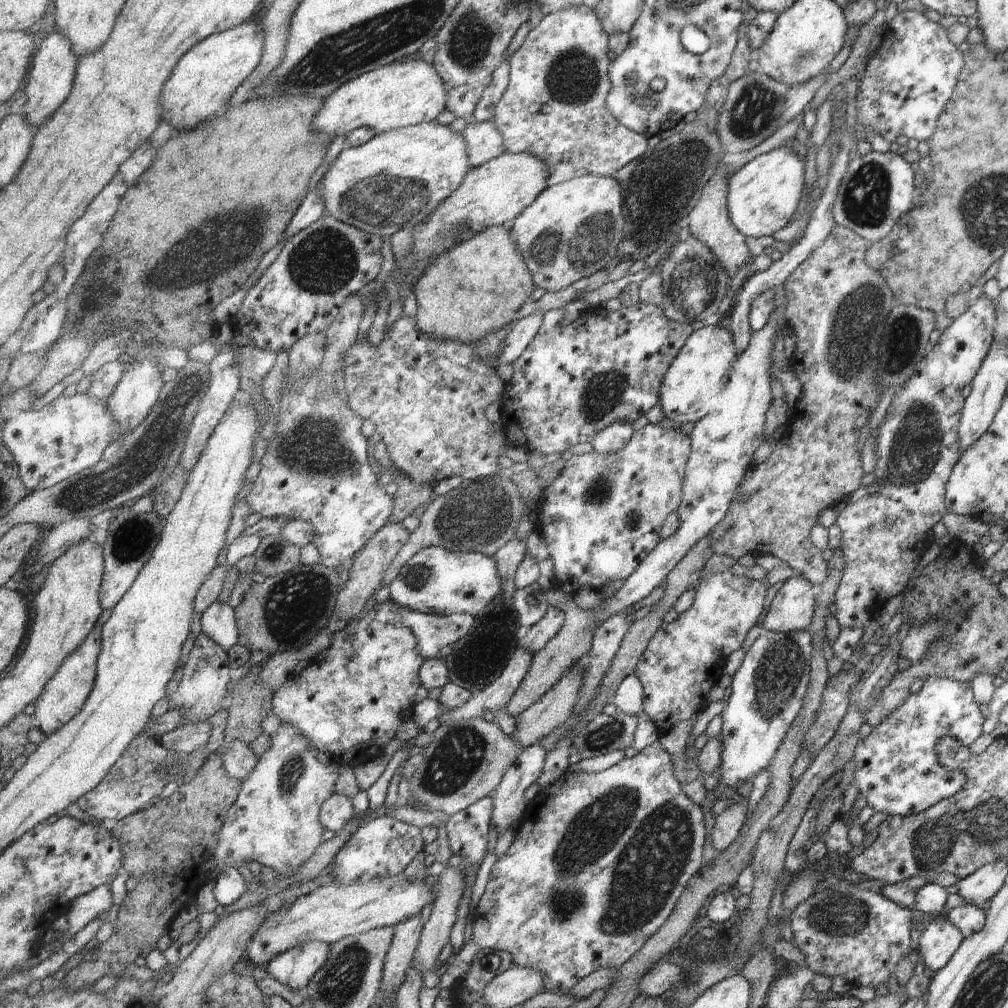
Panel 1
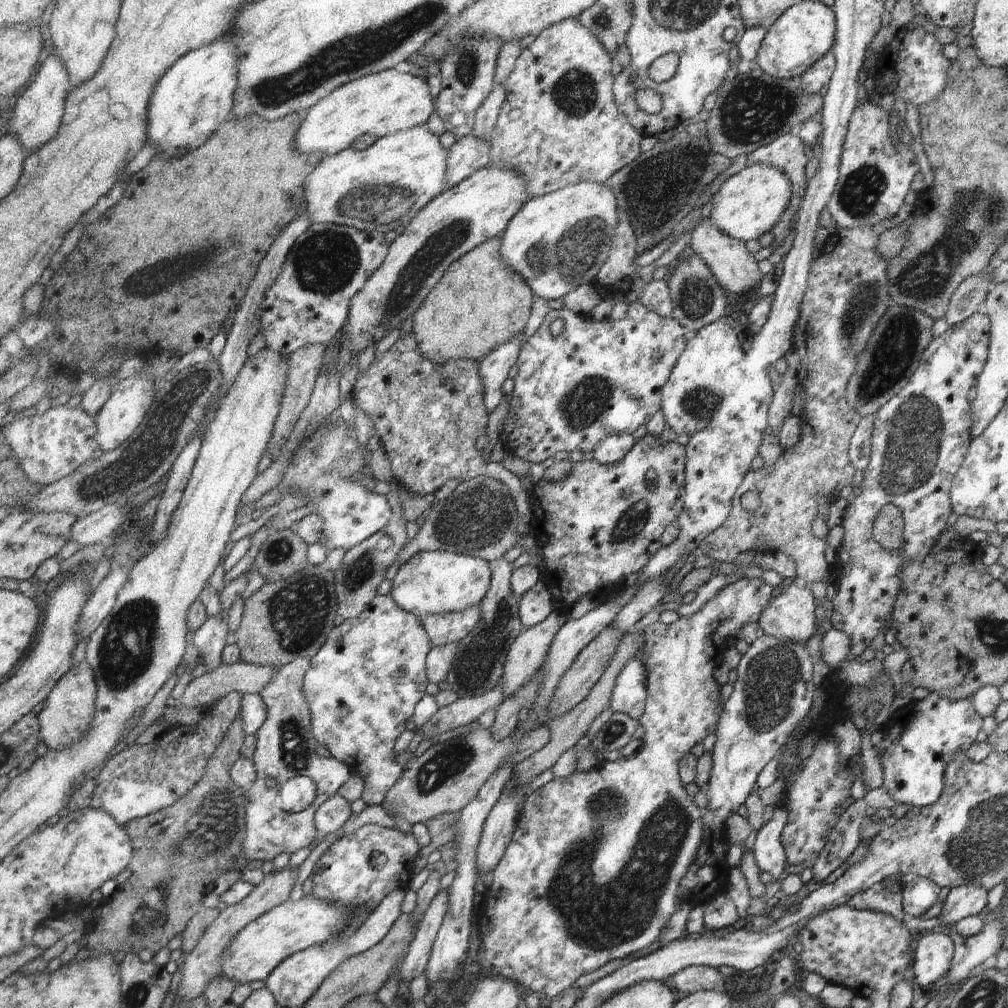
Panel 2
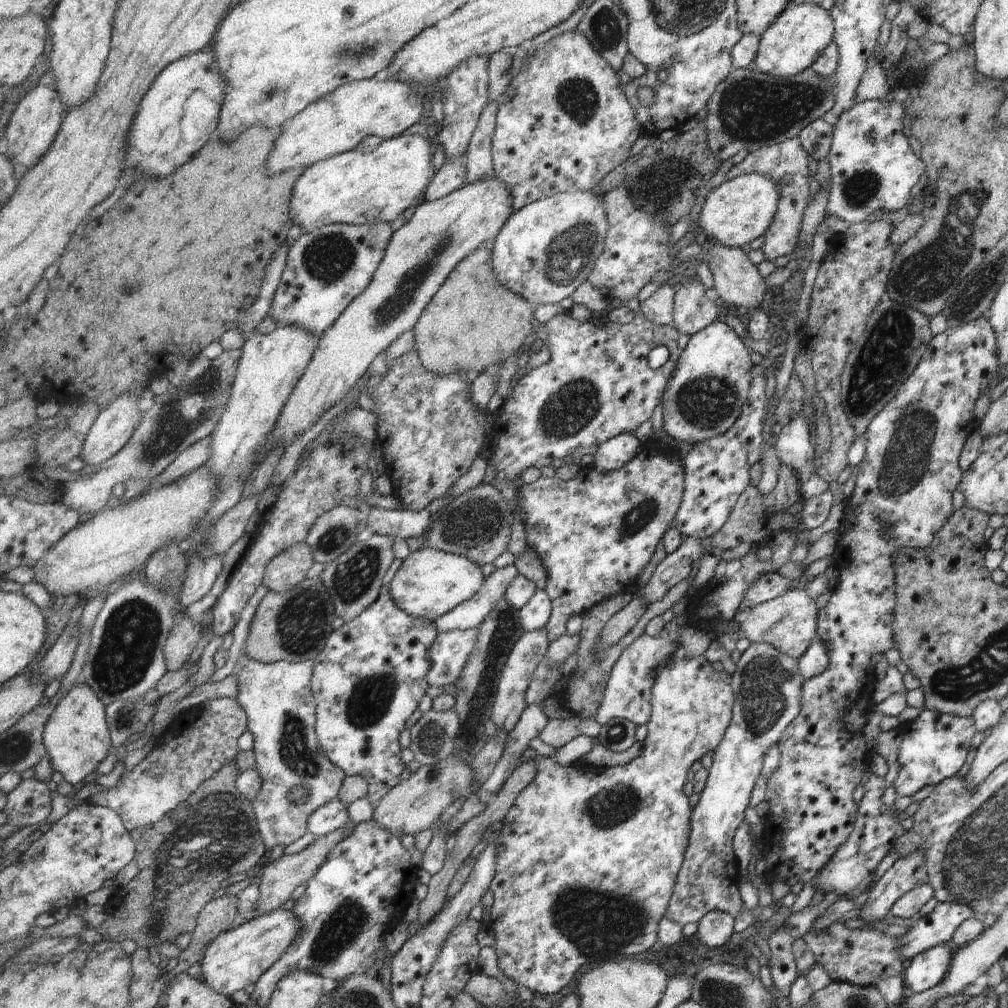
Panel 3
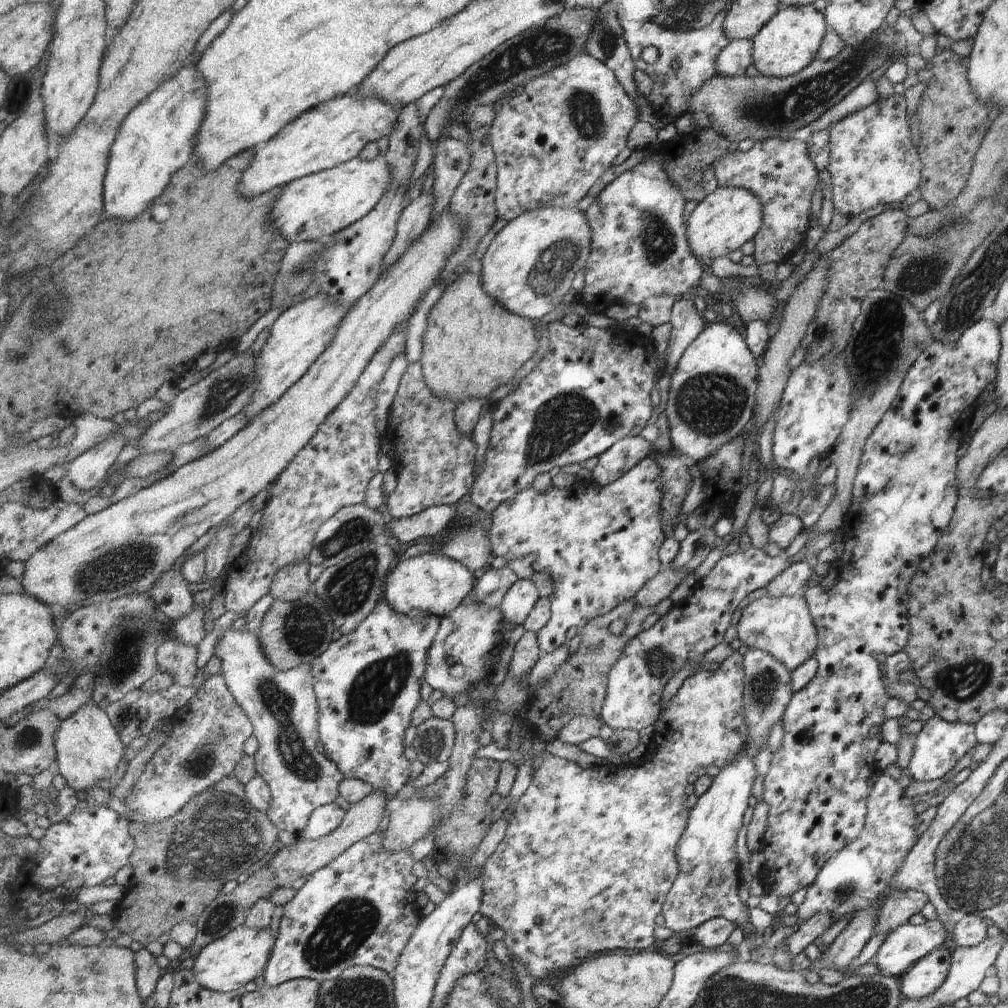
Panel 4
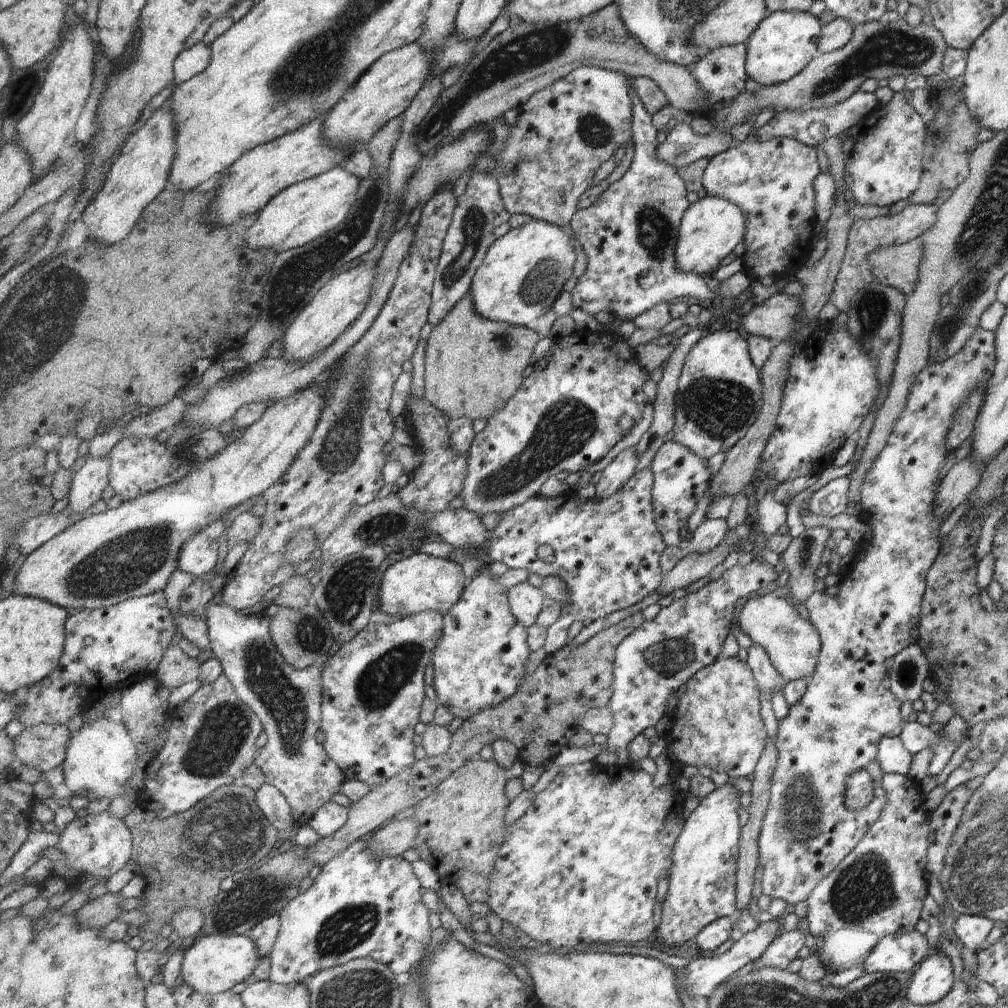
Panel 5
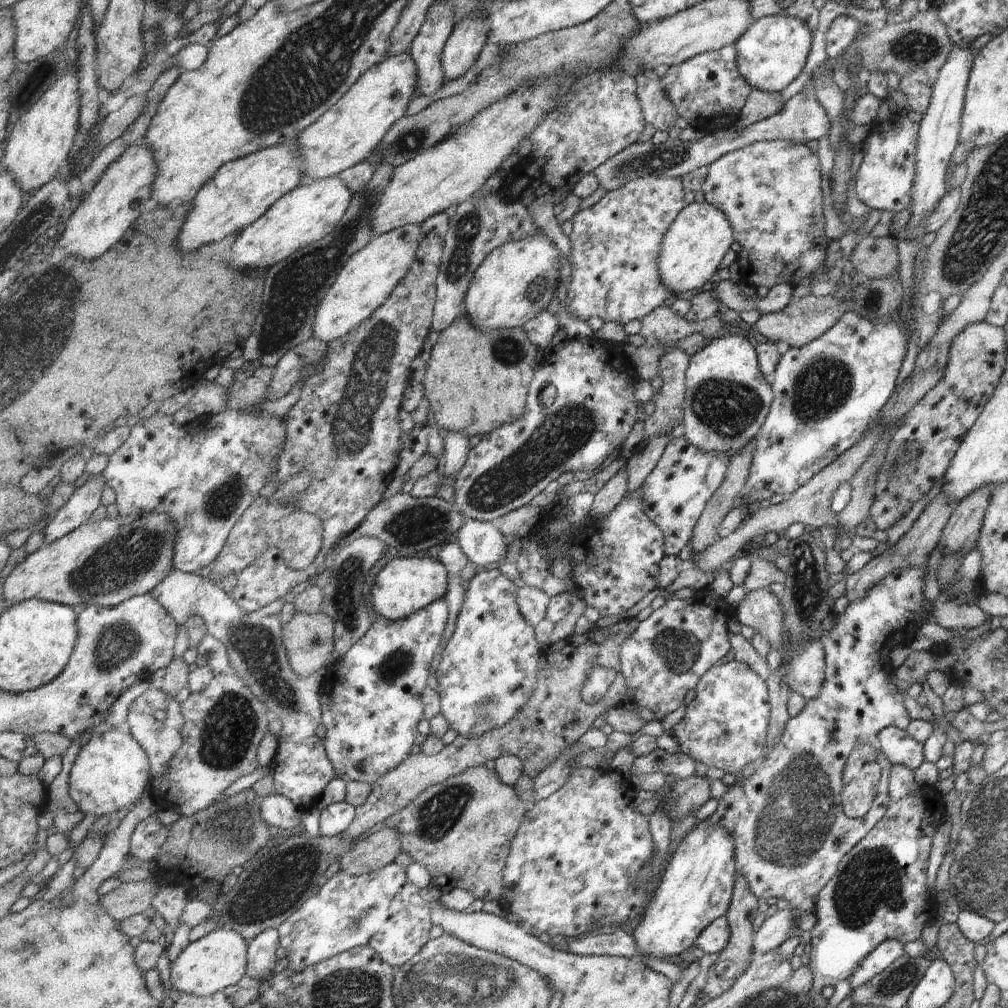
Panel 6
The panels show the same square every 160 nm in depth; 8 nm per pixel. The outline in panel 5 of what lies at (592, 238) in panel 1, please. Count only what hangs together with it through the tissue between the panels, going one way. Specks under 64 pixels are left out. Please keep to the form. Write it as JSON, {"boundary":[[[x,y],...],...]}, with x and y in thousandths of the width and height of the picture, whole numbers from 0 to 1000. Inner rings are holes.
{"boundary":[[[535,218],[507,227],[494,236],[473,267],[467,285],[473,310],[488,318],[528,324],[533,315],[548,308],[561,280],[569,274],[572,254],[566,236],[565,227]]]}

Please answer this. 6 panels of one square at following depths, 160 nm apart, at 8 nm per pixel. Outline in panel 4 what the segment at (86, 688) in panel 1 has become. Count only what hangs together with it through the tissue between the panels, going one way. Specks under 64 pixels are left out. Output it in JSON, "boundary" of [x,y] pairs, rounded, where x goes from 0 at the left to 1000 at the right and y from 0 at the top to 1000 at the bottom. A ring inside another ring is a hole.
{"boundary":[[[92,694],[62,715],[55,734],[58,746],[56,764],[63,769],[66,780],[74,785],[86,786],[108,778],[108,774],[114,774],[118,758],[125,747],[123,734],[112,718],[111,711]]]}

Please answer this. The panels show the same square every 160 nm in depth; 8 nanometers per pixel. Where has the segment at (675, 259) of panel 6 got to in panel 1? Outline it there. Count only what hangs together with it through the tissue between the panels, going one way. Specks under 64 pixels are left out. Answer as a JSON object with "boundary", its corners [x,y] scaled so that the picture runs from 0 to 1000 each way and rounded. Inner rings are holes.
{"boundary":[[[774,145],[744,159],[723,175],[723,215],[739,234],[766,234],[778,226],[789,212],[798,186],[798,161],[786,145]]]}

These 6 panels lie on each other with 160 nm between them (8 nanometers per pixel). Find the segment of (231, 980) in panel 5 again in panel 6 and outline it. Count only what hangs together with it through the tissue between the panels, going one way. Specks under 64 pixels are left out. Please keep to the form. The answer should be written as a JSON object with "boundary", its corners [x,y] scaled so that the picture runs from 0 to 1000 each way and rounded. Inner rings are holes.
{"boundary":[[[219,921],[193,934],[171,954],[167,976],[178,985],[202,989],[223,982],[244,968],[246,963],[246,938],[248,936],[238,925]]]}

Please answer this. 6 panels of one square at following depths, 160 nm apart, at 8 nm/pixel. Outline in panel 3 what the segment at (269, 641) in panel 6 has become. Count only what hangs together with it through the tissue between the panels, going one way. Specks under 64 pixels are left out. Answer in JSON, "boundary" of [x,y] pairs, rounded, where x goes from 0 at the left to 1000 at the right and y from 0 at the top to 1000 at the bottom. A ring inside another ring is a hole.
{"boundary":[[[243,650],[243,652],[244,658],[233,667],[236,681],[233,692],[243,706],[246,706],[246,724],[252,730],[253,763],[260,770],[262,777],[251,800],[252,805],[255,806],[258,826],[262,830],[265,841],[269,843],[276,837],[287,839],[305,827],[307,811],[315,802],[334,792],[343,768],[321,748],[313,727],[313,690],[310,688],[310,671],[313,661],[312,656],[300,658],[277,656],[266,660],[247,651]],[[295,781],[303,781],[306,784],[306,793],[303,796],[294,797],[290,793],[290,784]]]}

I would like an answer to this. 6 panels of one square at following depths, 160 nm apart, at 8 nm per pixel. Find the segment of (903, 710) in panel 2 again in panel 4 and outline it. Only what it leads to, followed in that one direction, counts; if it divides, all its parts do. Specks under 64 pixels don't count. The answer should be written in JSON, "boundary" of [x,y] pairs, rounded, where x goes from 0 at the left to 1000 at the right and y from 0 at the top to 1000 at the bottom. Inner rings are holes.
{"boundary":[[[930,710],[916,716],[916,722],[908,729],[906,746],[900,757],[900,764],[904,768],[904,774],[932,774],[938,766],[941,766],[947,756],[964,744],[968,738],[965,719],[957,717],[940,717]]]}

